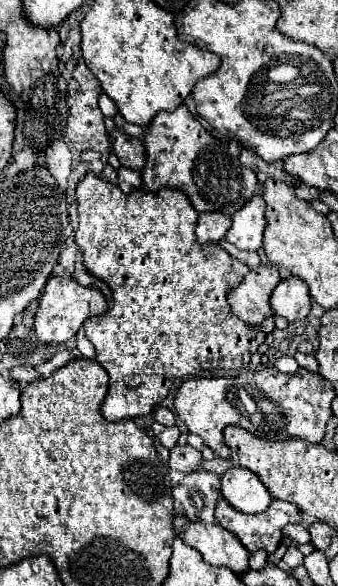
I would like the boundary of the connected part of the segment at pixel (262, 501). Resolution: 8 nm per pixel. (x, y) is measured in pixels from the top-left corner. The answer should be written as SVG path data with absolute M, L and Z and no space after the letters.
M233 467L221 477L221 495L223 499L241 513L263 513L271 503L271 495L261 485L259 477L249 469Z

